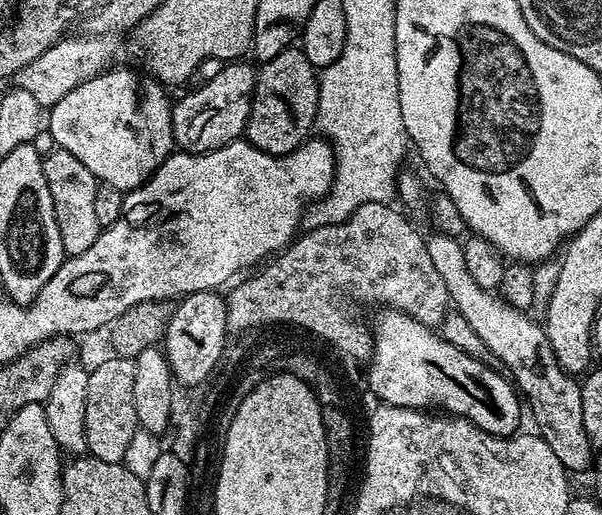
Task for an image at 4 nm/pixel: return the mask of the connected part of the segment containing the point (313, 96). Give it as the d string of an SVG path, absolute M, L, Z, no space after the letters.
M293 45L282 50L257 70L255 93L244 137L271 155L285 156L297 151L315 126L319 88L317 68L310 65L303 48Z

